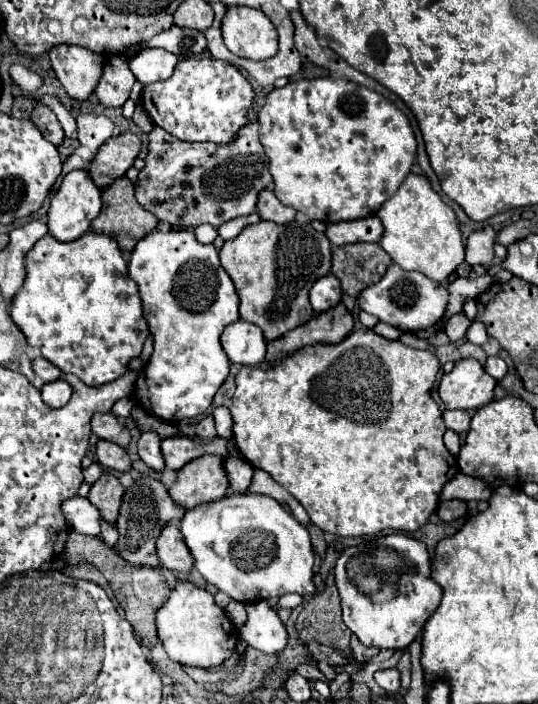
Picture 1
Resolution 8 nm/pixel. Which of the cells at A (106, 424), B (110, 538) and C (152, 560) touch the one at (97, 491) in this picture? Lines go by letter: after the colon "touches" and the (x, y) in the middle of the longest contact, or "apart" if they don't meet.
A: apart
B: touches (108, 522)
C: touches (120, 507)

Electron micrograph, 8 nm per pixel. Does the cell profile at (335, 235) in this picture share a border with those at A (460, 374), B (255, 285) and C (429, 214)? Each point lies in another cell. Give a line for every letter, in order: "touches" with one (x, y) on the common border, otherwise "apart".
A: apart
B: touches (328, 238)
C: touches (382, 226)

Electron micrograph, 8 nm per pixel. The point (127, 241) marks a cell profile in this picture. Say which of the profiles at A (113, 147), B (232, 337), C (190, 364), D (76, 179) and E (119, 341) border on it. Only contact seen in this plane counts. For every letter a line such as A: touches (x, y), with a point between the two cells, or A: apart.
A: touches (113, 180)
B: apart
C: touches (140, 240)
D: touches (100, 209)
E: touches (112, 238)

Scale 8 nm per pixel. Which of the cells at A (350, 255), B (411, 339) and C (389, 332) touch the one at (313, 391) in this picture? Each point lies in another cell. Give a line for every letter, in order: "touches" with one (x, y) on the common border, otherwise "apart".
A: apart
B: touches (413, 348)
C: touches (384, 336)

